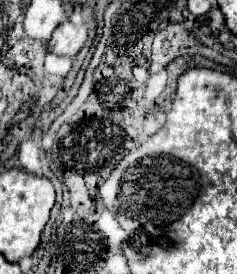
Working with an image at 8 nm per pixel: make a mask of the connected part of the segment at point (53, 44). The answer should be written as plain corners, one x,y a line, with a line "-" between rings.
70,20
62,22
54,36
48,42
48,50
58,56
70,56
74,58
88,40
88,24
72,24

